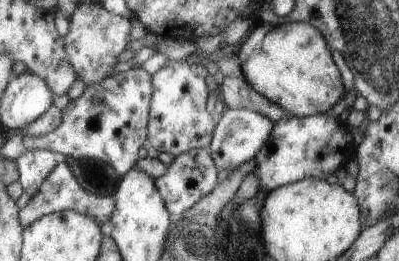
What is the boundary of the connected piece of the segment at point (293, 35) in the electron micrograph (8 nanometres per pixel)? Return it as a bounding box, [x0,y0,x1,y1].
[237,21,342,117]

